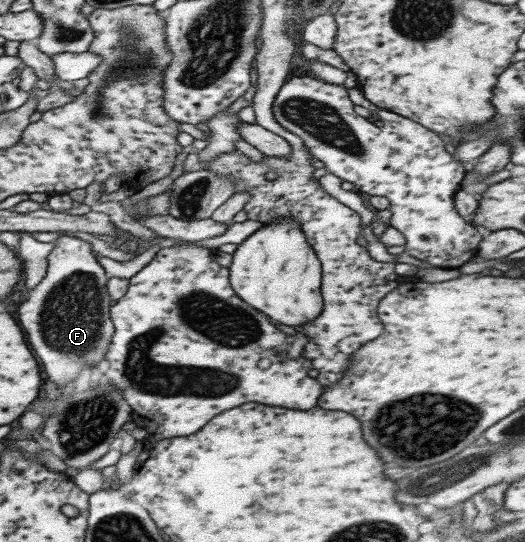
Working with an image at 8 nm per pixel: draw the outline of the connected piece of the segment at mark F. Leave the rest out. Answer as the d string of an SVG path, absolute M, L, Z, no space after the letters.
M63 232L52 243L54 247L46 258L43 280L29 292L29 298L19 304L17 318L43 372L51 382L61 386L71 382L81 366L93 366L105 360L114 331L108 313L113 302L106 291L108 277L91 254L89 243Z

